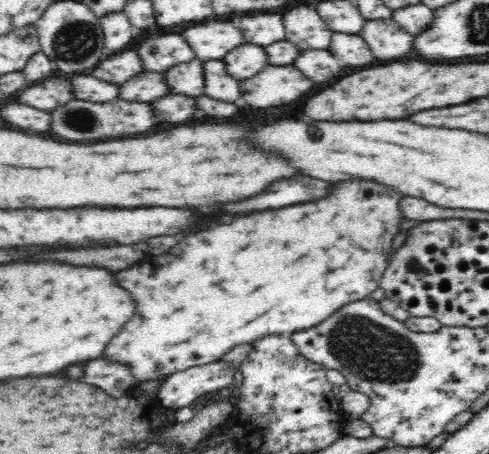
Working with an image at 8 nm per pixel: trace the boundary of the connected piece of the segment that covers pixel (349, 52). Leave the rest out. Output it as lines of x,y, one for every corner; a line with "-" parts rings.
333,33
331,53
345,65
369,65
376,57
371,53
369,45
359,35
345,35
345,33

